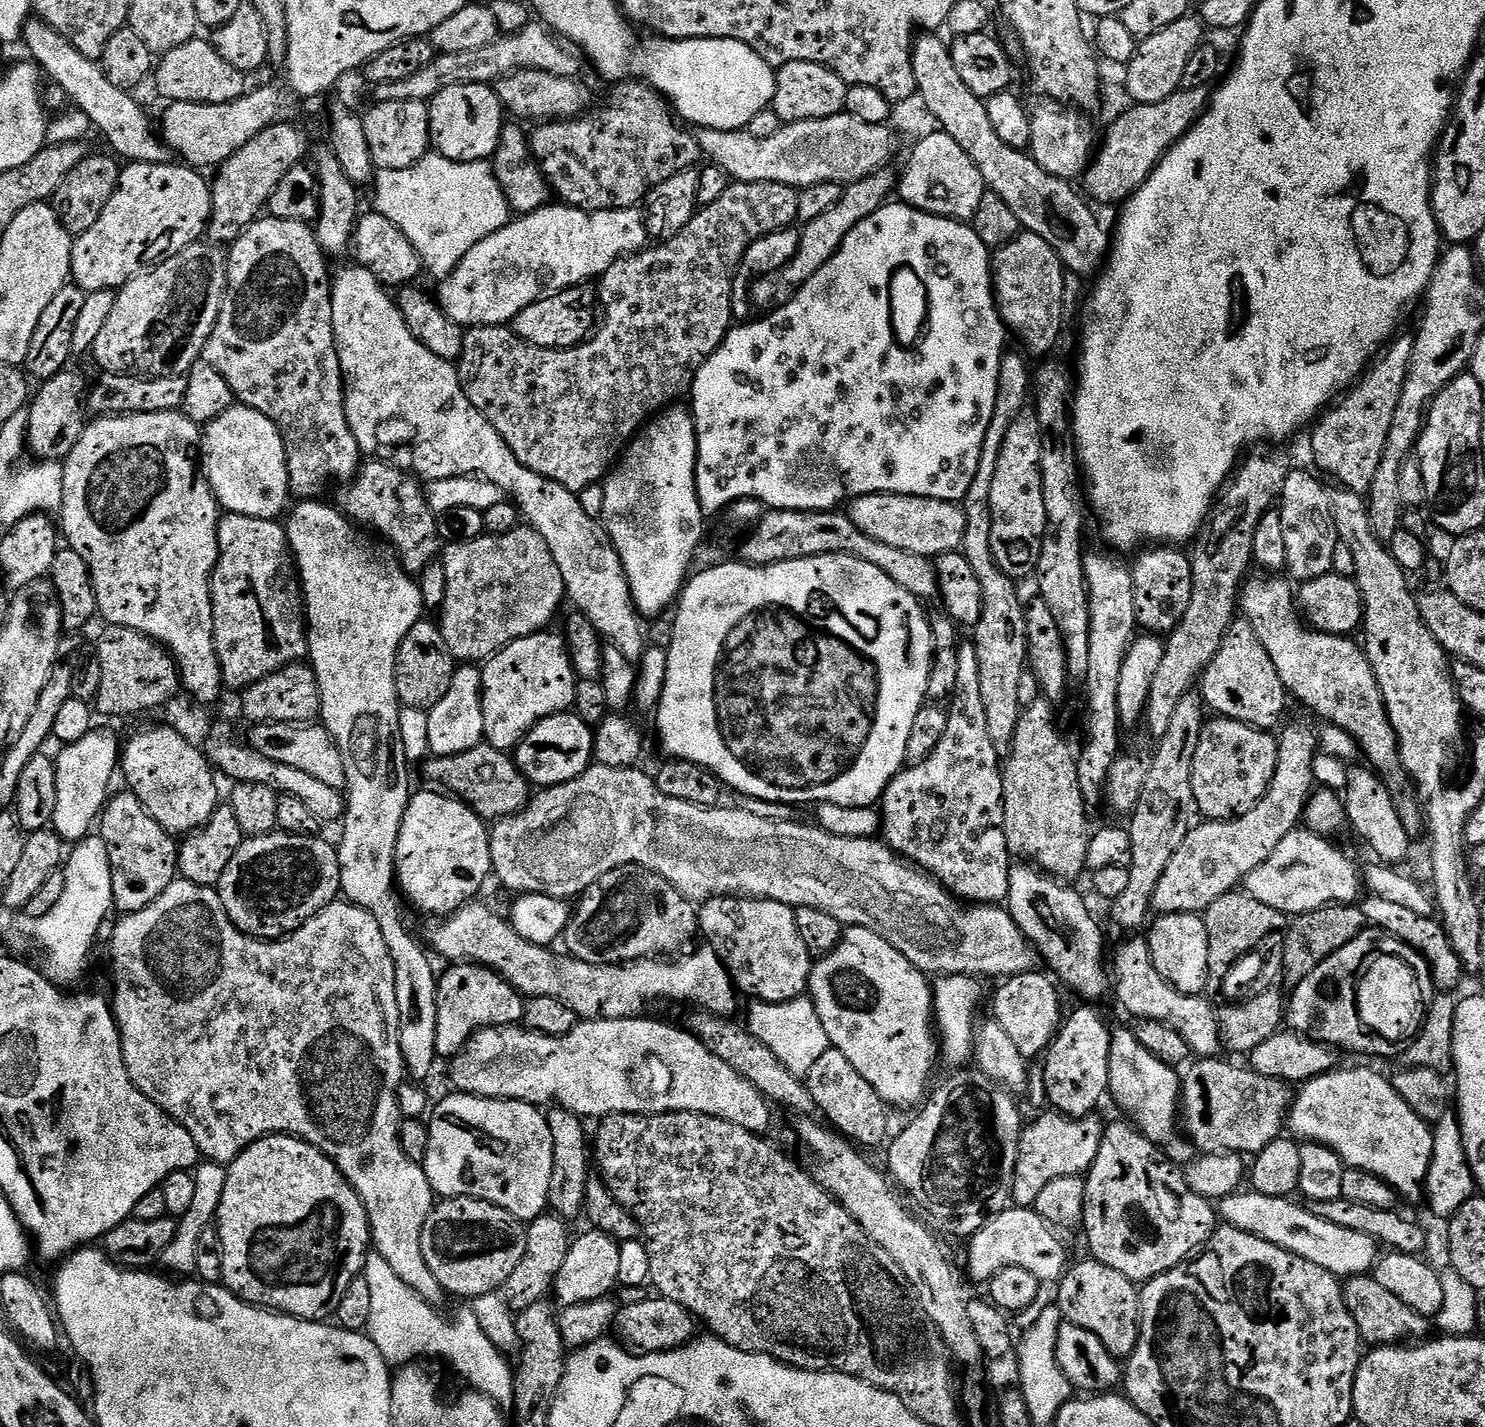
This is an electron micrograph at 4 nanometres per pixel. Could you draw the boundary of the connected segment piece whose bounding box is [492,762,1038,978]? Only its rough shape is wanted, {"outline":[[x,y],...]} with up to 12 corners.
{"outline":[[597,762],[495,821],[495,879],[642,864],[873,928],[936,974],[1037,967],[1008,908],[879,839]]}

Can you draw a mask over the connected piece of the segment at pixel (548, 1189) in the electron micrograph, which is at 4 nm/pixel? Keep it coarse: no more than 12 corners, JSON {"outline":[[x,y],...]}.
{"outline":[[453,1091],[422,1157],[433,1193],[525,1222],[552,1195],[535,1103]]}

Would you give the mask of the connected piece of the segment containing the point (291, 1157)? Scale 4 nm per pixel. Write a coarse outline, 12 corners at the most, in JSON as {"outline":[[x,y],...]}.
{"outline":[[295,1134],[227,1165],[223,1279],[301,1320],[339,1313],[372,1229]]}

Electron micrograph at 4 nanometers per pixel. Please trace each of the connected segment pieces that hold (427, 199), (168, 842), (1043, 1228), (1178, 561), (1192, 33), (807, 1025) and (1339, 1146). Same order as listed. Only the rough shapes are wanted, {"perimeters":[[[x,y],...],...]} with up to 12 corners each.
{"perimeters":[[[493,165],[375,173],[375,211],[448,276],[510,222]],[[131,790],[98,821],[127,914],[177,879],[177,837]],[[1032,1206],[990,1216],[967,1241],[973,1281],[1021,1264],[1041,1281],[1069,1267]],[[1141,551],[1132,571],[1141,629],[1168,634],[1190,610],[1191,555]],[[1199,15],[1139,41],[1127,61],[1137,104],[1162,102],[1184,84],[1204,40]],[[811,999],[756,1002],[747,1027],[795,1074],[830,1047]],[[1340,1066],[1290,1128],[1349,1169],[1421,1191],[1434,1128],[1389,1077]]]}

